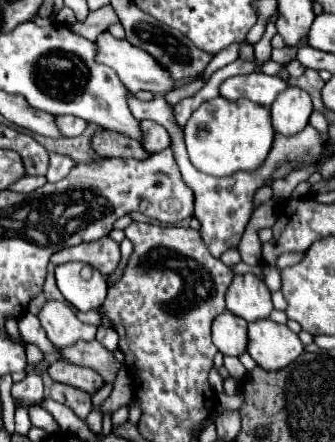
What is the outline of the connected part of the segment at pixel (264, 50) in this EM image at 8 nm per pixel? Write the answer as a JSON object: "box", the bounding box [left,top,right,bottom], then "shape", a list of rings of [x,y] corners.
{"box":[255,17,277,63],"shape":[[[273,17],[273,19],[269,21],[269,25],[267,25],[263,37],[261,37],[261,41],[257,43],[257,49],[255,49],[257,63],[263,63],[263,61],[267,61],[267,59],[271,57],[271,51],[273,51],[273,47],[271,47],[271,37],[273,37],[275,33],[277,33],[277,29],[275,29],[275,17]]]}

